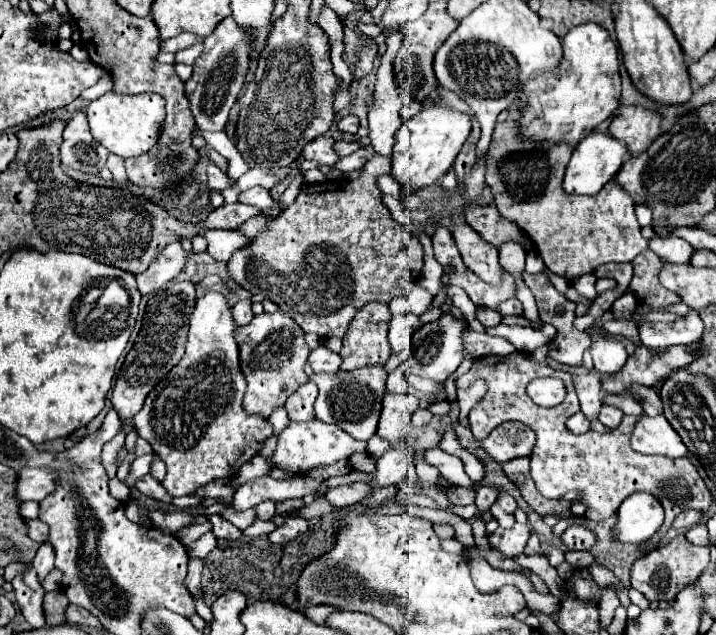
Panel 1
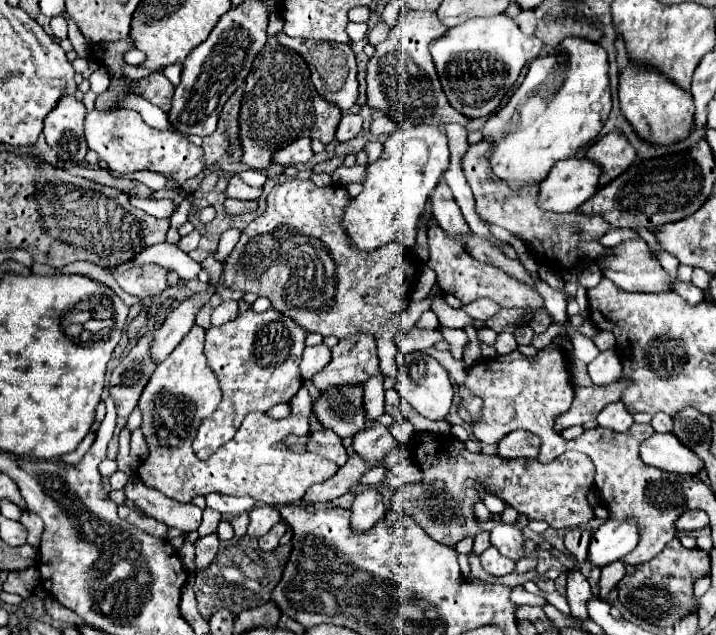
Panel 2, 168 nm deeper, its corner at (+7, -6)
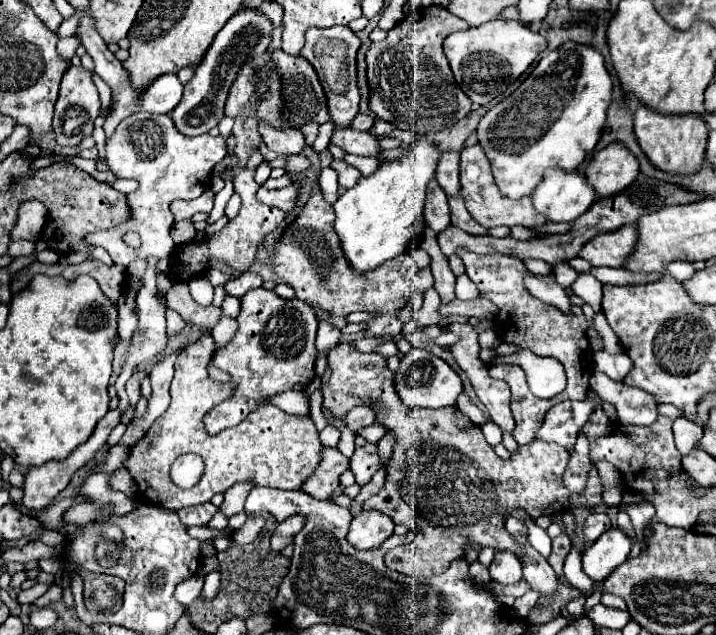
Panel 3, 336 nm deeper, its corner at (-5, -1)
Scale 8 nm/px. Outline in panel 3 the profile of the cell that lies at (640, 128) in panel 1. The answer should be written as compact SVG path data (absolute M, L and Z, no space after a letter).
M610 143L598 151L584 171L588 185L600 199L622 193L636 181L638 173L638 159L622 143Z

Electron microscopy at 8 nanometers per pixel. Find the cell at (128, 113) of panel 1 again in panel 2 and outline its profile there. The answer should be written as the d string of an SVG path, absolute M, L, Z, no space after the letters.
M94 108L92 112L86 114L84 136L86 136L88 148L94 150L110 166L110 170L160 172L170 180L166 188L178 188L184 180L202 172L200 146L190 144L188 138L180 132L172 134L172 132L160 132L156 128L150 128L136 110L116 108L116 110L104 112L104 110Z

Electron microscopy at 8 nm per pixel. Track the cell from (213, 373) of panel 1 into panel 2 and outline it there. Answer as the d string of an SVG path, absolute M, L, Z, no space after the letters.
M194 326L176 350L158 364L152 380L140 396L140 428L150 450L148 458L138 468L140 480L176 502L190 502L194 496L220 492L228 496L250 496L270 506L282 506L298 502L312 484L332 478L338 472L338 466L330 460L312 454L286 452L286 448L274 448L274 444L282 442L286 434L310 432L308 418L312 414L312 398L304 386L292 398L290 416L272 420L267 413L251 412L244 418L234 438L218 448L210 460L202 462L196 458L192 440L198 434L198 426L222 402L218 378L212 368L208 368L208 360L204 356L204 336L206 330L202 326Z

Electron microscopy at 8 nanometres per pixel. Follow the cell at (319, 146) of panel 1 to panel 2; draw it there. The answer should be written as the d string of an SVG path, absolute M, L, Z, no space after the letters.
M300 138L296 142L292 142L288 148L276 152L276 158L274 162L276 164L282 164L282 166L296 166L296 164L306 164L314 152L312 152L312 146L310 146L310 138Z

